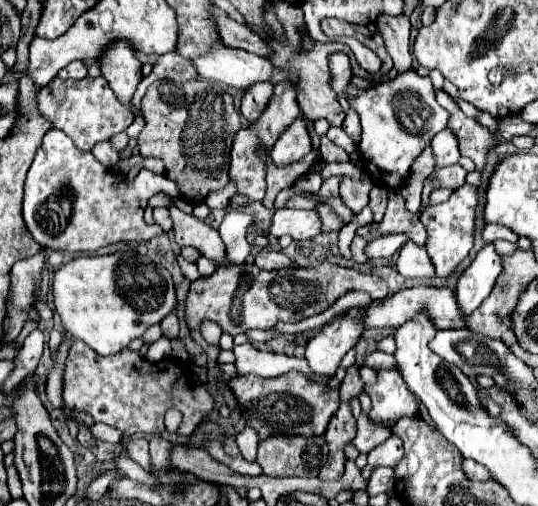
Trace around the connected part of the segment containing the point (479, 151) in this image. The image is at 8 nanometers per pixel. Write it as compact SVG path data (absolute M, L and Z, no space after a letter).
M436 91L436 101L450 113L448 129L454 129L454 135L460 141L460 149L464 157L470 157L476 163L476 169L482 173L486 167L486 153L494 147L494 137L492 133L482 127L476 119L466 117L458 103L446 93L446 91Z

